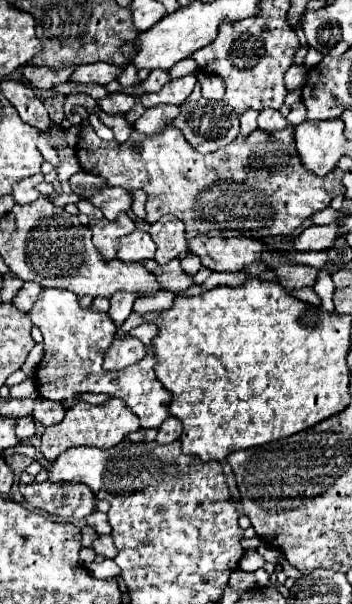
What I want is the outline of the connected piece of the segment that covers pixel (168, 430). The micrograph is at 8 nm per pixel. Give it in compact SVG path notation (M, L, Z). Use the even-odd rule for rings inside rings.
M167 418L167 420L161 424L161 428L159 428L159 432L157 432L155 442L157 442L157 444L161 444L161 446L171 444L171 442L175 442L175 440L181 436L181 432L183 432L181 422L179 422L177 418Z

